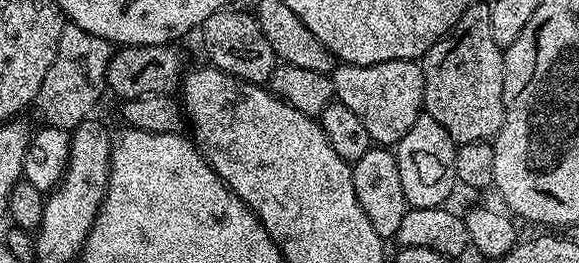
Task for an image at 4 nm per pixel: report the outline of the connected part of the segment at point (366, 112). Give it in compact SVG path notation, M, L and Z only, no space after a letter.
M386 60L369 65L339 63L331 78L336 100L349 107L364 124L374 144L383 147L398 144L424 110L424 73L416 60Z

